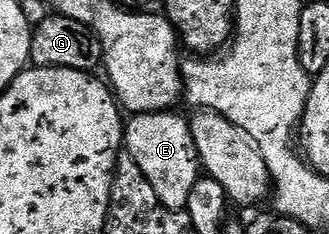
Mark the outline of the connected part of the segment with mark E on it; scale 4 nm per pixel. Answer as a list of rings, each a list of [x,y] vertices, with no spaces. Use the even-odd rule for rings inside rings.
[[[175,111],[141,112],[133,115],[124,126],[123,147],[126,155],[138,162],[138,170],[146,174],[146,182],[154,186],[158,202],[175,212],[183,212],[190,202],[190,189],[202,175],[200,155],[194,146],[192,126]]]

